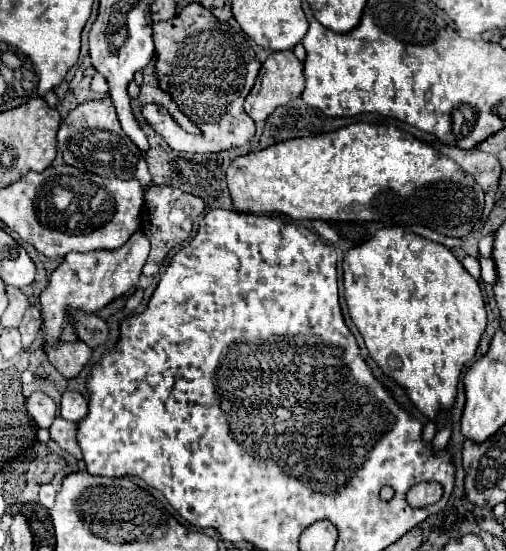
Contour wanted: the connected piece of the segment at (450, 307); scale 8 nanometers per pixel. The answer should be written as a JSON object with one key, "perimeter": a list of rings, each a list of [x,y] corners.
{"perimeter":[[[400,226],[378,230],[364,244],[350,248],[344,254],[342,270],[348,312],[360,330],[370,356],[388,376],[406,388],[418,410],[434,420],[442,408],[454,404],[460,372],[464,364],[474,358],[486,328],[486,308],[478,280],[466,272],[446,246],[406,232]]]}

